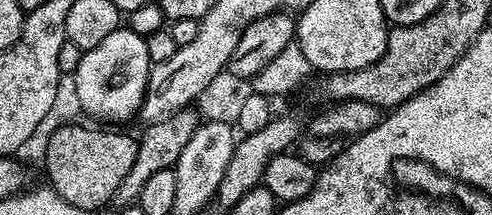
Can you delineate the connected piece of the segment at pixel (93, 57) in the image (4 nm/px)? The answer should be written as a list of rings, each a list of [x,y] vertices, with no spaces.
[[[120,27],[109,33],[101,44],[84,52],[81,64],[75,70],[73,82],[82,109],[95,117],[113,121],[133,119],[143,103],[152,66],[146,36],[130,27]]]

